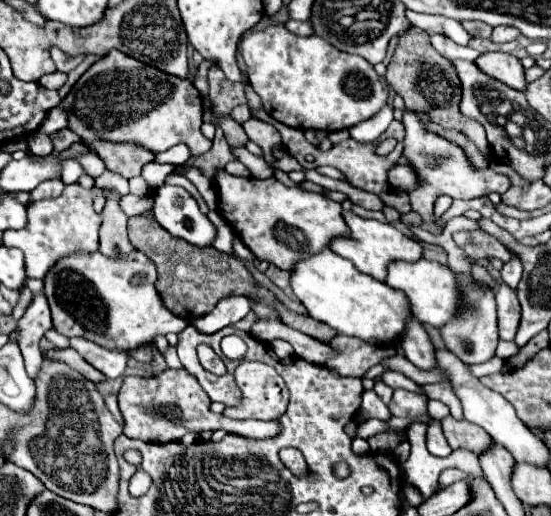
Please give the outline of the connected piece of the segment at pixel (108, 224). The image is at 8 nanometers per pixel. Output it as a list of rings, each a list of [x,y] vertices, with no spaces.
[[[111,189],[111,193],[105,197],[103,207],[103,225],[101,225],[101,247],[99,251],[107,257],[125,257],[125,253],[133,251],[133,245],[127,237],[127,215],[123,213],[119,201],[121,195]]]

